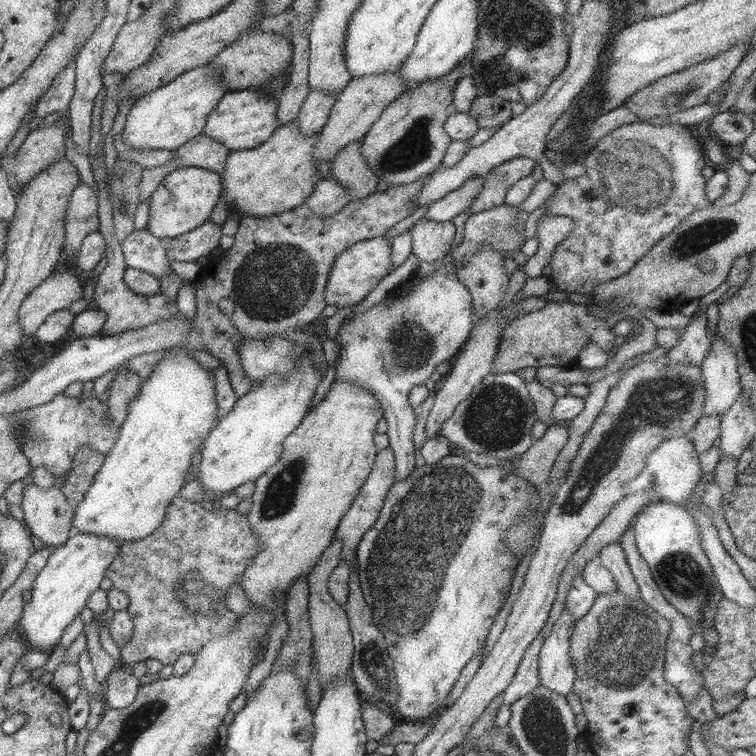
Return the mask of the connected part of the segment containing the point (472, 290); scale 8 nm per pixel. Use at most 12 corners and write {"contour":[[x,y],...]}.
{"contour":[[480,246],[456,277],[482,318],[506,293],[504,257]]}

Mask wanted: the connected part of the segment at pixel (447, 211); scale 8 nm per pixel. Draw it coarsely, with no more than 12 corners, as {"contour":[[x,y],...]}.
{"contour":[[484,176],[461,187],[427,206],[423,219],[451,221],[475,200]]}

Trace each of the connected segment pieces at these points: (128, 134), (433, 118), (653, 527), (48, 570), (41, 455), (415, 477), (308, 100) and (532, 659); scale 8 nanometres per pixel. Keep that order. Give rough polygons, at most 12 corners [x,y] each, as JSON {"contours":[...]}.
{"contours":[[[215,66],[137,98],[121,134],[133,150],[174,150],[229,90]],[[460,64],[399,95],[362,136],[377,182],[419,181],[451,142]],[[650,502],[635,546],[667,602],[706,625],[718,592],[693,516]],[[74,531],[49,553],[16,624],[59,645],[121,542]],[[92,393],[15,413],[30,471],[70,474],[73,454],[111,450],[118,427]],[[463,455],[356,546],[399,720],[442,708],[517,566],[535,484]],[[310,90],[297,113],[299,132],[319,132],[337,96]],[[543,637],[525,649],[512,682],[502,693],[510,706],[538,685]]]}

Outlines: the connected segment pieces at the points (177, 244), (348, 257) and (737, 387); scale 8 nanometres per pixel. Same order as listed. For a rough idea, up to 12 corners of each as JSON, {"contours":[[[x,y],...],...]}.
{"contours":[[[206,221],[170,238],[166,258],[191,262],[218,246],[217,226]],[[390,240],[357,241],[331,264],[325,304],[356,305],[390,268]],[[714,331],[700,366],[703,415],[723,414],[741,393],[737,358]]]}

